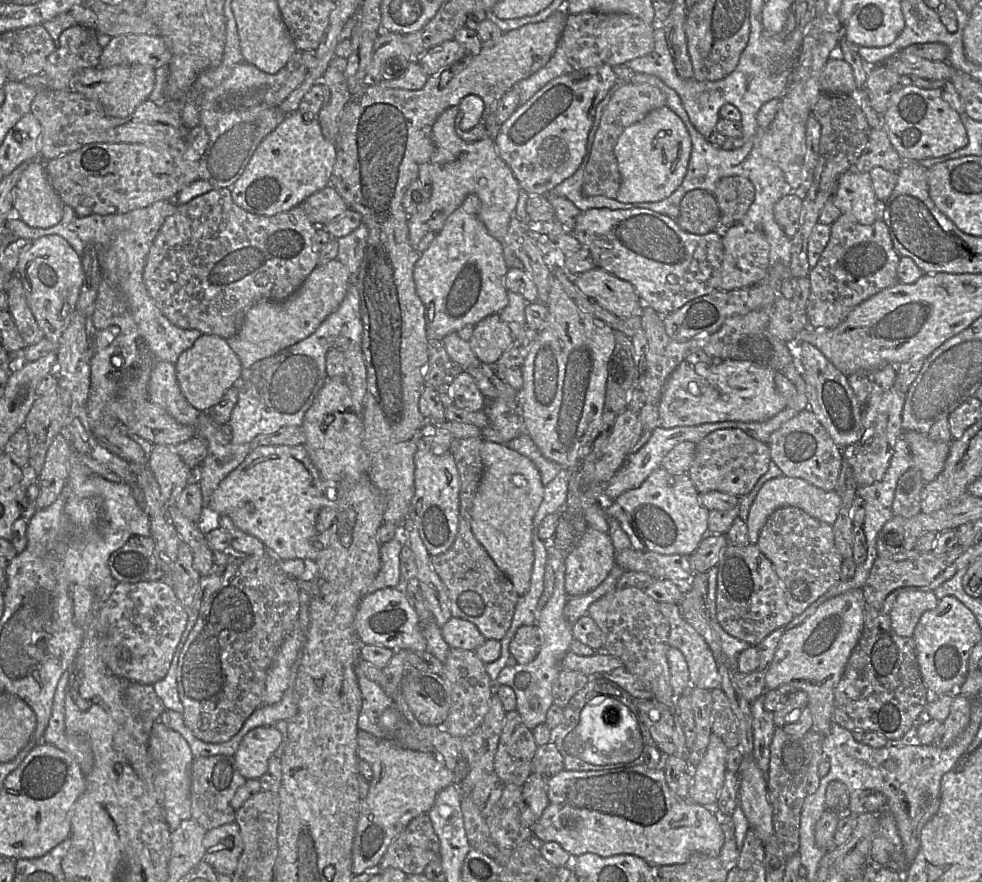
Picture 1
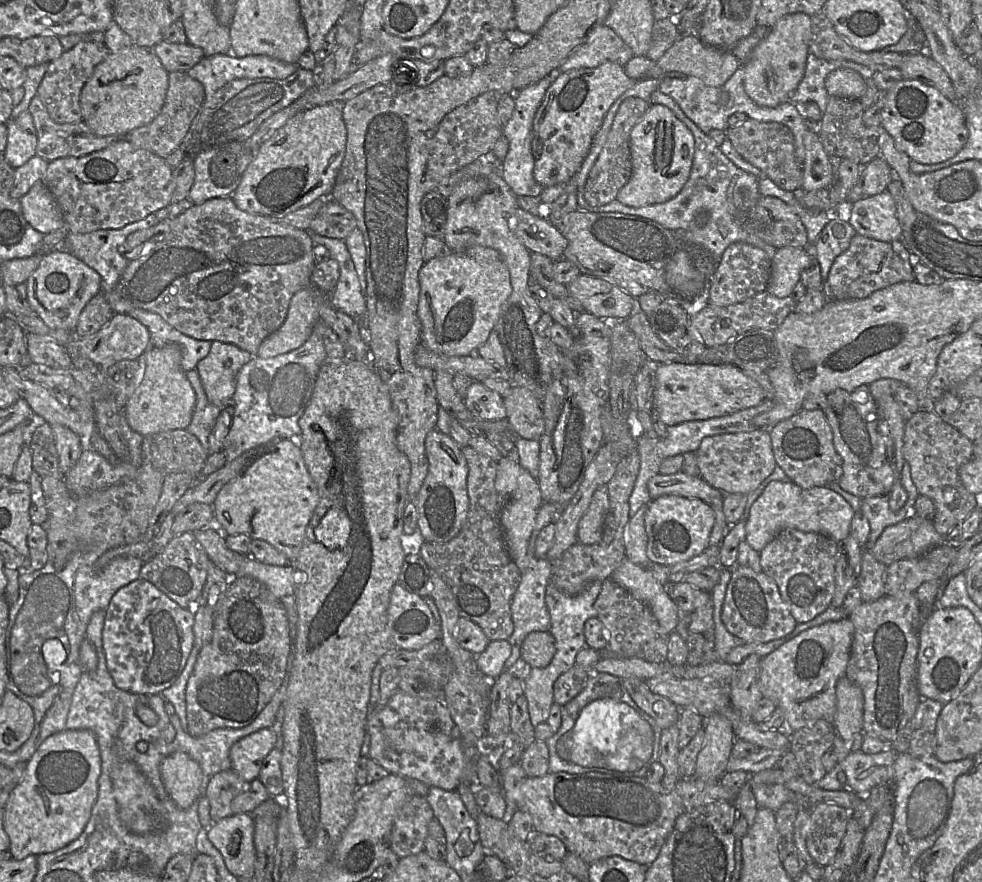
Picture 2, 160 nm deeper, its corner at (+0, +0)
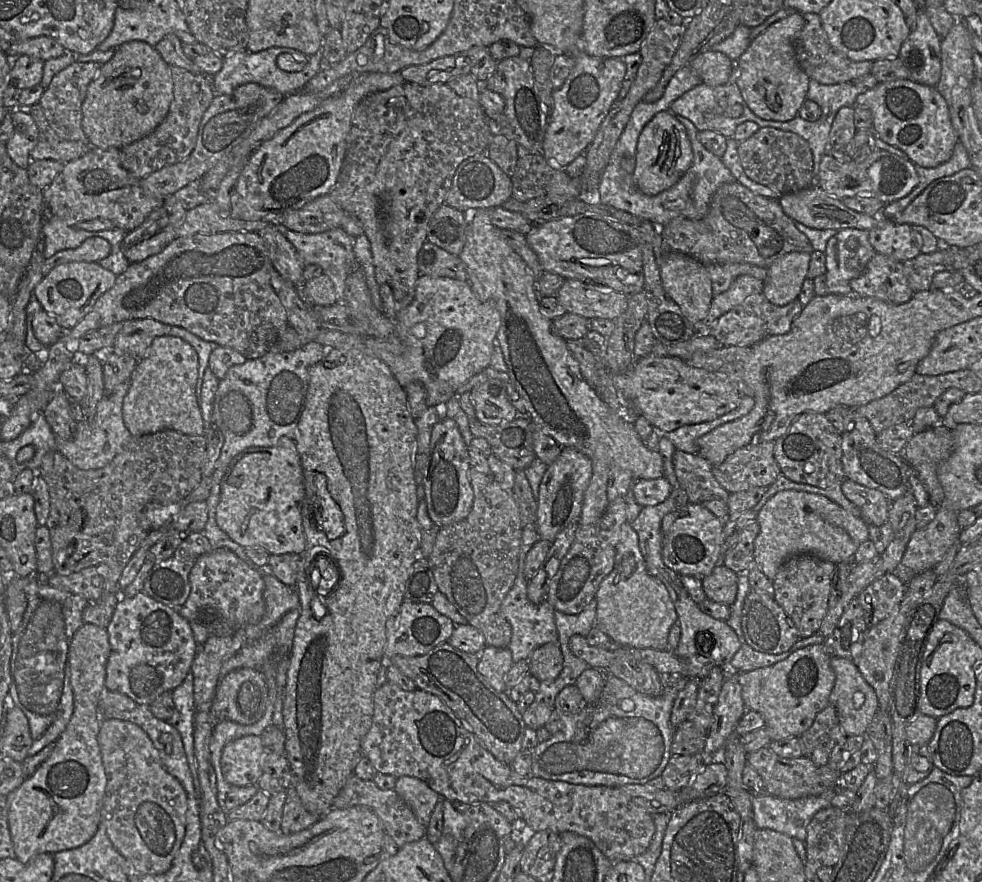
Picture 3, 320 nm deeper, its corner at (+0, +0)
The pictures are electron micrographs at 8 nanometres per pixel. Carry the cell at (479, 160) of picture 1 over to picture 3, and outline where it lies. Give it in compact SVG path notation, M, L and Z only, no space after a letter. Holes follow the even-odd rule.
M477 210L466 214L466 242L459 254L464 263L468 282L483 302L492 303L500 314L501 325L497 341L508 367L508 380L517 390L525 405L530 421L541 427L561 447L574 448L592 462L592 477L585 490L580 526L590 526L598 522L609 506L607 484L614 467L631 472L634 480L657 479L663 477L663 459L658 450L650 450L634 429L633 423L614 412L596 394L595 390L583 378L578 361L566 345L566 340L557 335L552 321L545 317L539 306L539 296L535 288L535 278L525 261L510 247L502 235L502 230L490 220L490 210Z

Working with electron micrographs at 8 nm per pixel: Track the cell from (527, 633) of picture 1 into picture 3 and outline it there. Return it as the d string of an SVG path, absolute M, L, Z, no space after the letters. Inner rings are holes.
M546 643L536 648L529 657L529 673L541 682L552 681L561 673L563 662L559 644Z

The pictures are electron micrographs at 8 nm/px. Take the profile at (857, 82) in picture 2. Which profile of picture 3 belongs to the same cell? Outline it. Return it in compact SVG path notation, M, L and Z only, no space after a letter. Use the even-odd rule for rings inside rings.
M910 79L886 81L859 94L855 106L870 110L874 134L906 153L915 165L933 168L948 161L959 141L951 123L947 102L936 87Z

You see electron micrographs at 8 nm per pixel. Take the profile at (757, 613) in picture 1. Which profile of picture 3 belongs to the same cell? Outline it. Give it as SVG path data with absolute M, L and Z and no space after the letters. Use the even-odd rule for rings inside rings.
M752 589L744 600L741 623L745 642L760 652L781 654L788 651L801 638L798 629L774 597Z

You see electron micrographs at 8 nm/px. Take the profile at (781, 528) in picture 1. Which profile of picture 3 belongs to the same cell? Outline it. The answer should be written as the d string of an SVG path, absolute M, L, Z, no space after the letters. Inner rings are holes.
M808 554L787 559L779 568L774 585L774 599L784 609L803 638L817 633L827 609L836 565Z

